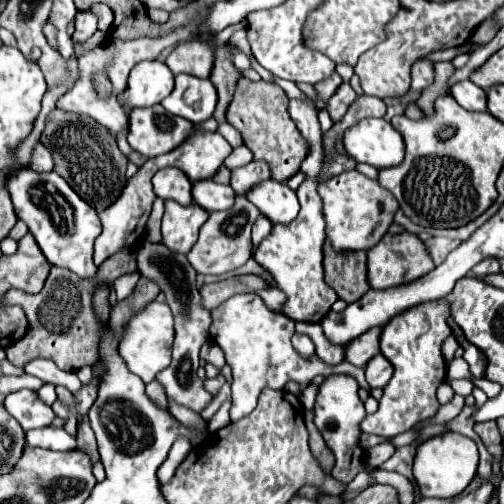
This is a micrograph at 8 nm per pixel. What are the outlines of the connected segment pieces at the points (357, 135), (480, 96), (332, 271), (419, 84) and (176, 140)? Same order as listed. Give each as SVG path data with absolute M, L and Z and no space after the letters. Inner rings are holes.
M365 118L361 122L357 122L353 128L349 128L345 132L345 150L357 160L357 162L365 162L371 164L379 170L383 168L393 168L399 166L401 160L405 158L405 142L403 136L383 118Z
M463 80L451 86L453 98L465 108L465 110L475 110L475 112L485 112L487 110L487 94L483 88L473 84L471 80Z
M325 240L323 246L323 268L325 282L337 292L341 300L347 304L359 300L367 290L367 252L339 252Z
M417 60L411 68L411 90L421 90L433 82L433 64L428 60Z
M155 104L149 108L133 108L127 140L135 152L155 158L177 148L191 132L193 124L189 120L167 112L161 104Z

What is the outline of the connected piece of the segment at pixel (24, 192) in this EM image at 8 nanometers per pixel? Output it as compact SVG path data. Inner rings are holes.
M11 168L7 172L7 186L19 220L29 226L45 258L55 266L73 270L81 278L93 276L93 272L97 272L93 264L93 242L97 234L101 234L97 212L81 200L57 172L35 174L27 168Z

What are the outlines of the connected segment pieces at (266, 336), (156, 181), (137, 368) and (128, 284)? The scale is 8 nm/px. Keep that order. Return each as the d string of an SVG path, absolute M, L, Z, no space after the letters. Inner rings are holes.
M257 294L231 296L229 300L219 304L211 312L211 318L213 318L213 322L209 328L209 336L225 352L225 360L233 370L233 384L231 384L233 406L229 410L231 422L241 420L255 410L257 398L263 388L281 390L281 388L285 388L285 384L289 380L299 382L302 392L315 376L319 376L319 374L327 376L327 374L341 372L341 374L355 376L361 388L371 390L369 384L365 382L363 368L357 368L357 366L345 364L345 362L327 368L327 364L323 364L317 356L313 356L313 360L301 360L301 356L297 356L295 348L291 346L291 336L295 334L295 322L289 320L287 316L281 316L281 314L269 310Z
M161 168L153 176L153 190L163 200L175 200L181 206L187 206L193 202L191 198L193 182L179 170L179 168Z
M165 302L147 304L131 322L125 332L125 340L119 344L119 356L125 360L127 368L137 374L145 384L149 384L161 370L171 364L171 346L175 340L173 314Z
M133 272L129 276L121 276L121 280L117 280L115 284L115 292L117 292L117 300L125 300L133 294L135 286L137 286L137 280L139 280L139 272Z

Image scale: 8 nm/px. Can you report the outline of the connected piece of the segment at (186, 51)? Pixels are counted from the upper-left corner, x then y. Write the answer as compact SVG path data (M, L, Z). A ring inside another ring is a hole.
M243 19L239 24L231 25L225 28L223 32L219 32L215 36L215 40L207 40L201 42L197 38L181 42L175 46L175 50L171 52L171 56L165 60L165 64L171 68L173 74L191 74L197 78L209 78L211 70L213 70L213 62L215 62L215 48L217 44L223 44L229 40L229 36L233 32L247 26L247 20Z

